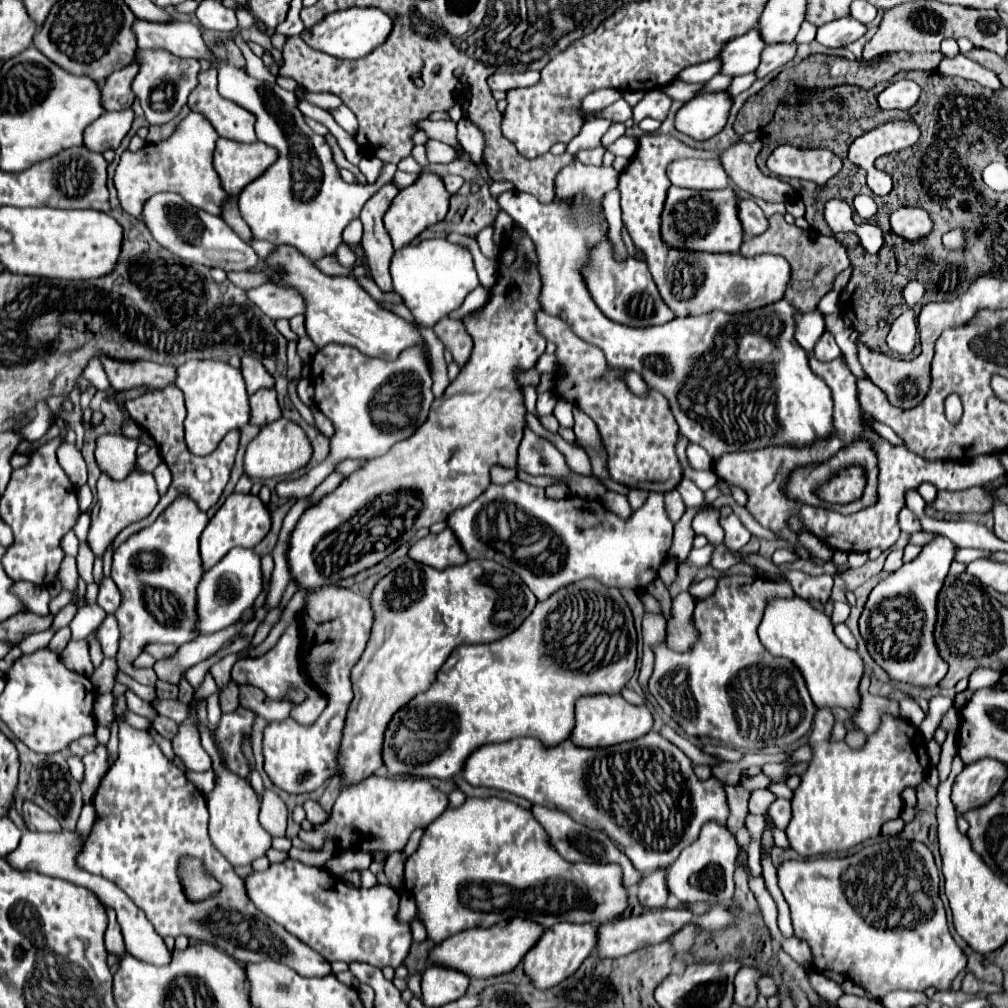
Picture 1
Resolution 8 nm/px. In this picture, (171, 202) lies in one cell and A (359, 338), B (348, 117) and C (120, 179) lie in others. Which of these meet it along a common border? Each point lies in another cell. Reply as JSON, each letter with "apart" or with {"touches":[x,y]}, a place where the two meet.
{"A":{"touches":[253,266]},"B":"apart","C":{"touches":[180,197]}}

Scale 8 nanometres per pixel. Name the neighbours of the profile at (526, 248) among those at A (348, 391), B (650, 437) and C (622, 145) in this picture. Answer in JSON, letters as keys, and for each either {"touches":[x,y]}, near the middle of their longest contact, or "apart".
{"A":{"touches":[404,438]},"B":{"touches":[536,327]},"C":"apart"}

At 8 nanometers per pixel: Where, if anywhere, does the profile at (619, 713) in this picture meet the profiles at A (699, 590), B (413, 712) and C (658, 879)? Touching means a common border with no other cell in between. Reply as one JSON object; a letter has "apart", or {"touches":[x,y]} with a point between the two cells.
{"A":"apart","B":{"touches":[584,696]},"C":"apart"}

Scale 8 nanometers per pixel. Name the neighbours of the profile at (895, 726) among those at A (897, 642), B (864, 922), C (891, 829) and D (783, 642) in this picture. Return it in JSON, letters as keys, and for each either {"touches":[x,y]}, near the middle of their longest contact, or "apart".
{"A":"apart","B":{"touches":[867,843]},"C":{"touches":[885,822]},"D":{"touches":[825,707]}}

